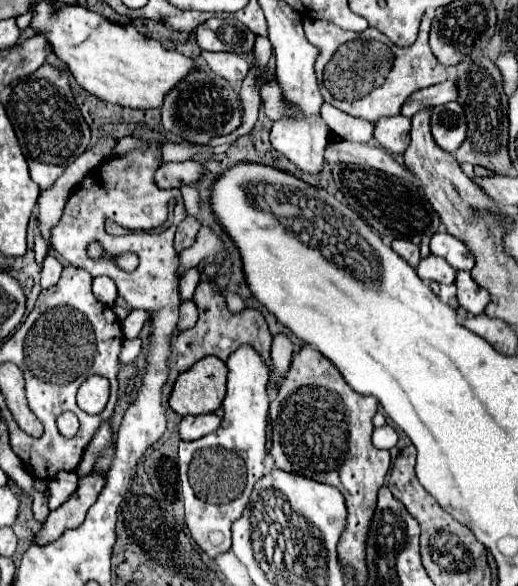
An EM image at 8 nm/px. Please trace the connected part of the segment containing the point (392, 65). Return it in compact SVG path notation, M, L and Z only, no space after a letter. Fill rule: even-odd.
M423 16L419 36L409 48L395 46L385 34L371 26L363 32L347 32L325 20L305 20L303 26L307 40L319 50L315 72L325 102L351 116L369 122L375 122L383 116L397 116L413 92L447 80L447 68L437 62L429 48L429 16ZM385 50L393 54L393 62L391 58L385 58Z

